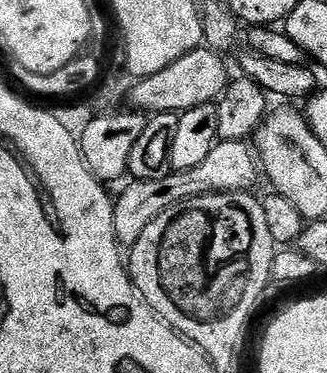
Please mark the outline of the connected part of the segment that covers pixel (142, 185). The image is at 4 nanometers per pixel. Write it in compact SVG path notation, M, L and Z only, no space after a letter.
M226 139L214 143L203 165L195 165L195 169L173 171L162 179L139 179L130 182L130 187L121 196L116 196L113 205L117 241L122 245L132 245L139 241L139 237L143 237L143 229L147 229L147 225L151 225L151 221L155 221L159 213L171 209L171 205L181 203L184 199L215 195L223 191L248 192L257 175L259 179L259 156L256 150L240 139Z

